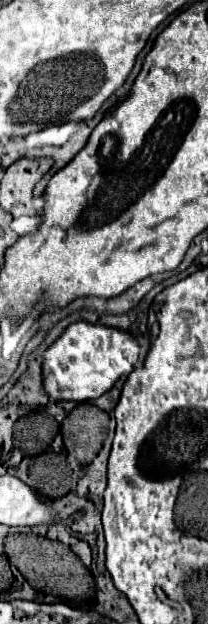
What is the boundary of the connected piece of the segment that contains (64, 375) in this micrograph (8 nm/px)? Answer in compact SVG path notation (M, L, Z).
M76 322L62 334L46 352L42 360L44 390L56 400L86 402L108 392L120 376L128 376L134 370L138 358L138 342L116 328Z

